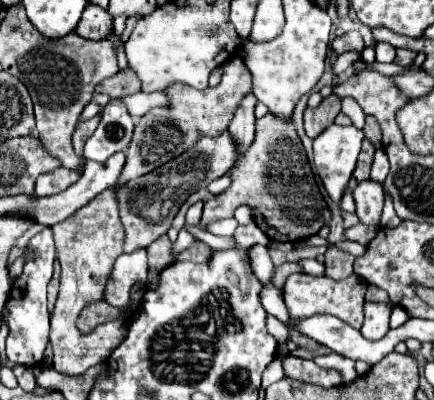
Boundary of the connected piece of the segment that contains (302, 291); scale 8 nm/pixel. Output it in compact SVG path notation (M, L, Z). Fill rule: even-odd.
M292 274L284 286L284 302L286 302L292 318L306 318L306 316L324 312L324 314L332 314L360 330L364 321L363 308L366 288L368 288L368 284L356 274L352 274L344 280L332 280L328 276L314 278L308 274Z

